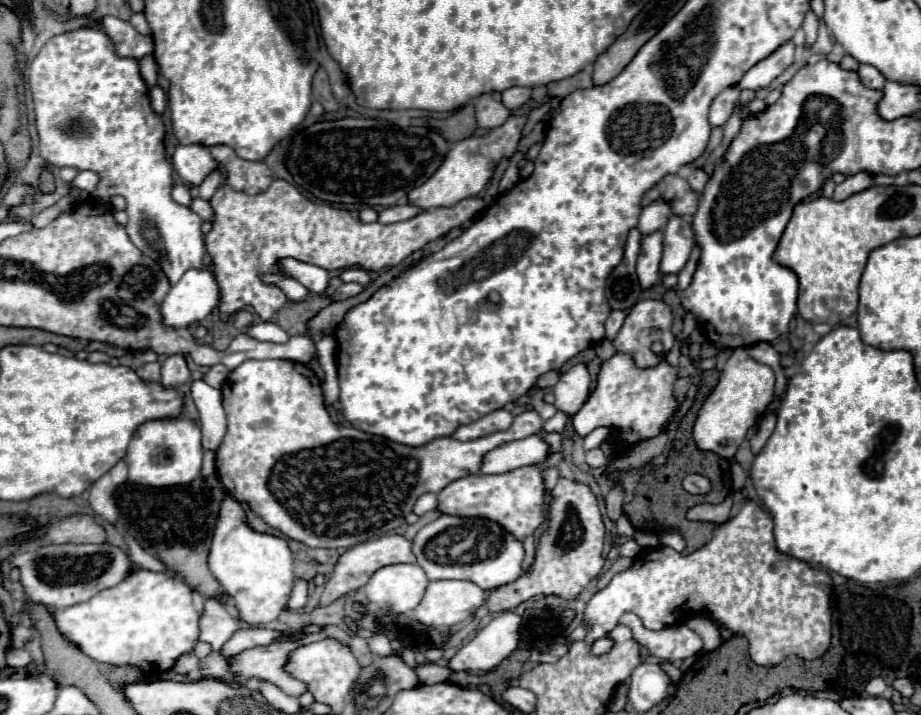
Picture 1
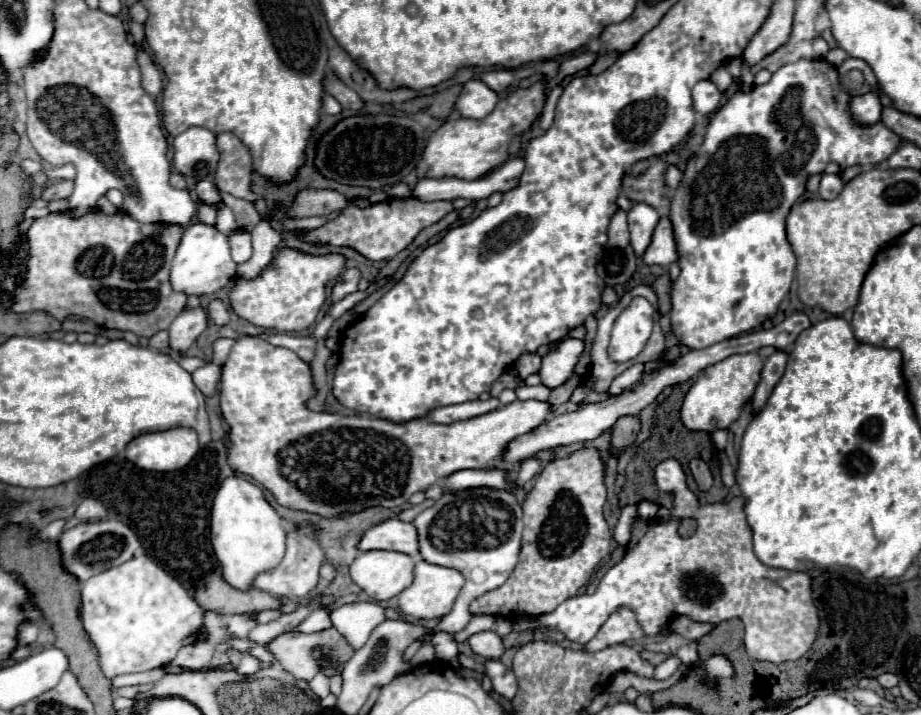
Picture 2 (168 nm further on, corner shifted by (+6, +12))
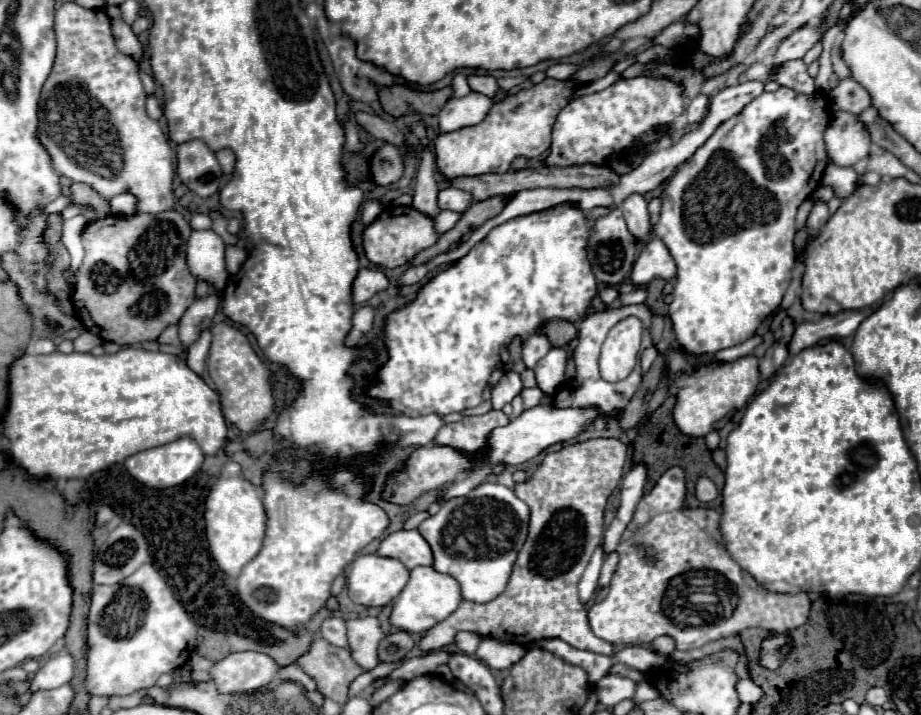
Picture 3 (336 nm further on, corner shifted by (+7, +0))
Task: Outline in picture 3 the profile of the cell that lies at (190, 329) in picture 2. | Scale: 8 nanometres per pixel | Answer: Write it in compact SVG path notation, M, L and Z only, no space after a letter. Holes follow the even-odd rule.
M212 292L208 296L196 298L190 304L190 308L184 312L184 316L178 322L180 340L182 340L184 348L188 348L192 342L196 342L204 328L212 326L212 318L214 318L220 302L222 302L222 292Z

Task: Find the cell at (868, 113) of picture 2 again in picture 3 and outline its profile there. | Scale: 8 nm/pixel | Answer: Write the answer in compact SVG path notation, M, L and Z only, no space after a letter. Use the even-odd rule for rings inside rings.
M836 112L824 134L828 160L836 166L854 166L864 160L870 152L870 138L864 128L850 112Z

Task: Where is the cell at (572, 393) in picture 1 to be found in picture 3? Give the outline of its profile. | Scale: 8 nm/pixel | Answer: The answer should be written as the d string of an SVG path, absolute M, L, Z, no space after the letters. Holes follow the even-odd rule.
M552 348L540 364L536 364L536 382L538 388L546 394L556 394L558 388L564 384L564 368L566 368L566 350L564 348Z

